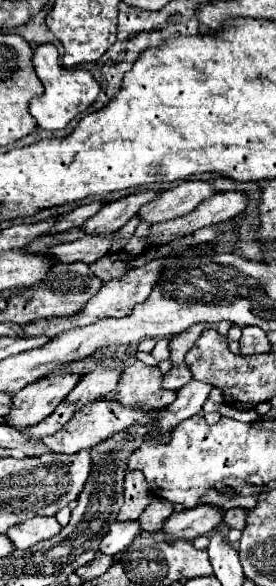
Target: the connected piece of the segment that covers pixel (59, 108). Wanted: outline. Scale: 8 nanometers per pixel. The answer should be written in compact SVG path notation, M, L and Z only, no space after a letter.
M41 44L35 50L33 66L35 66L39 80L43 82L43 88L45 88L43 96L35 98L29 104L31 116L37 120L39 128L43 128L43 130L65 128L77 114L85 112L97 100L97 94L101 88L99 88L97 80L91 76L91 72L87 72L87 70L65 70L59 64L59 54L57 54L57 48L53 44Z

